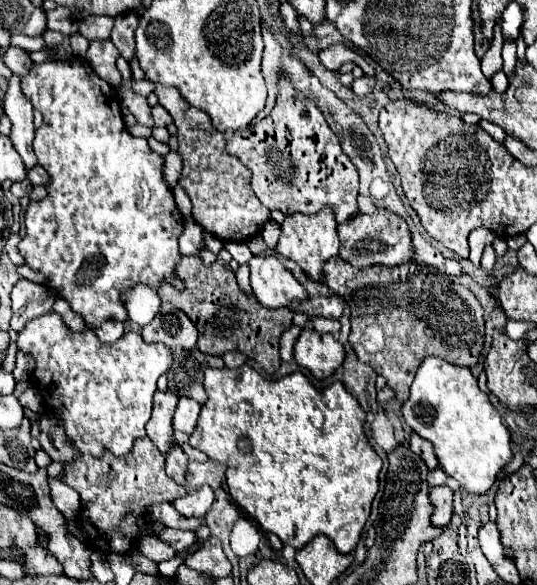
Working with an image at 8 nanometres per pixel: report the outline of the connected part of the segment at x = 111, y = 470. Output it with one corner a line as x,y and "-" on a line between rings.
148,437
134,443
130,459
114,459
114,455
106,455
106,459
90,459
90,455
74,457
70,463
64,463
60,481
80,493
80,523
88,533
90,547
104,555
136,549
136,535
140,531
136,521
146,515
146,509
186,495
186,489
164,473
164,455

